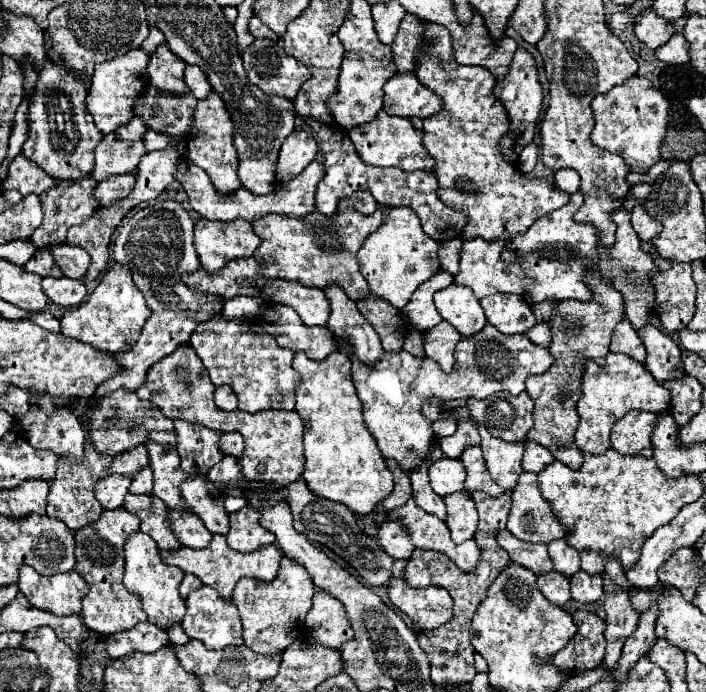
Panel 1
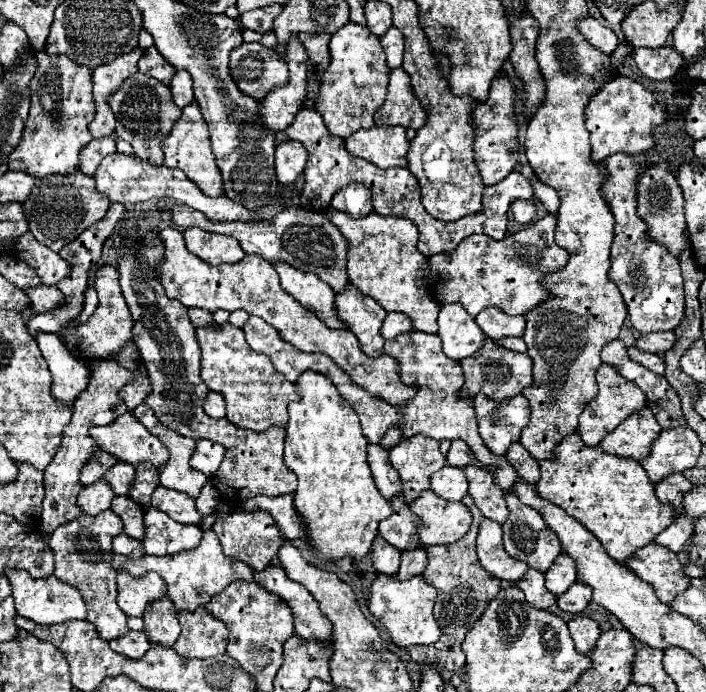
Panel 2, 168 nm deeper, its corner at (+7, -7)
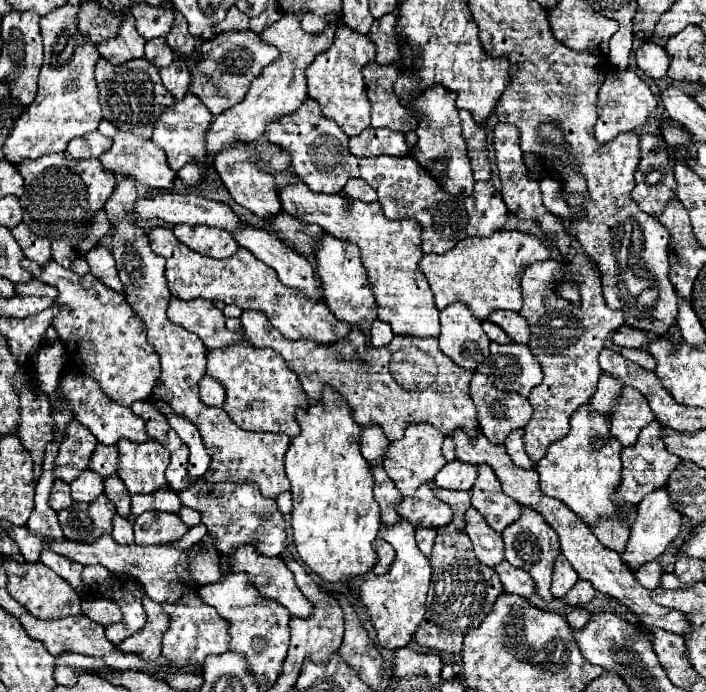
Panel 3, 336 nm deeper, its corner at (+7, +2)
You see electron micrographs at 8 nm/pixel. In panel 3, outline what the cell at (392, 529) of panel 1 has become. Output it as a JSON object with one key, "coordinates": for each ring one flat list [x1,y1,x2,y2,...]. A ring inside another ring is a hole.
{"coordinates":[[377,538,377,540,373,542,373,548,375,548,375,552,377,552,377,564,373,566,373,572,375,572,375,574,383,574,383,572,387,572,387,566,391,566,391,562,393,562,393,558,395,558,395,550,393,550,393,546,391,546,389,542,385,542,383,538]]}

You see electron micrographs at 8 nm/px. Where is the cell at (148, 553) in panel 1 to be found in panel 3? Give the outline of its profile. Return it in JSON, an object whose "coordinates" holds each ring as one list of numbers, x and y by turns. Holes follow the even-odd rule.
{"coordinates":[[115,514,113,538,119,544,133,544,133,540,135,540,135,536,133,536,133,522,131,520,123,520,119,514]]}

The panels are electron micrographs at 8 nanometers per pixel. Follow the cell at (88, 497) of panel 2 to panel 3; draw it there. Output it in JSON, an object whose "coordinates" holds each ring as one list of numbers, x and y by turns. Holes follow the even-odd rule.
{"coordinates":[[91,470,83,472,83,476,71,482,71,496,77,502,93,502,101,494,103,494,103,478,99,478]]}

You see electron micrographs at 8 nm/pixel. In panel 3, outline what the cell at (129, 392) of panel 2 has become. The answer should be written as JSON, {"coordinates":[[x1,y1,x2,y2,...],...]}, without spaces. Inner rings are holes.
{"coordinates":[[29,260,27,268,31,268,35,278,59,290,57,304,61,304,63,312,61,316,55,316,53,326,65,340,69,362,77,364,87,376,97,380,103,394,117,404,131,406,135,400,149,398,155,380,159,378,159,358,145,340,145,324,135,316,131,306,125,304,123,294,107,288,93,274,79,276,65,270,55,260,45,268,39,268]]}

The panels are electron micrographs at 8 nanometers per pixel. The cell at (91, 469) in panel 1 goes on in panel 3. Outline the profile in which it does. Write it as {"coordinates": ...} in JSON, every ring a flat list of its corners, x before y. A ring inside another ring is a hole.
{"coordinates":[[55,480,53,484,53,492,49,496,49,504,55,512,63,510,63,508,69,508,73,504,73,498,71,498,71,488,67,482,63,480]]}

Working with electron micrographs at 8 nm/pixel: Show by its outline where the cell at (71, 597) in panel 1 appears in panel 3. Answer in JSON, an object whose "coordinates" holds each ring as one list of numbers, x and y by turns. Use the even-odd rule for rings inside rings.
{"coordinates":[[7,558,7,592,21,604,25,606,35,618,43,618,43,620,53,620,53,618,65,618,65,616,75,616,81,614,81,598,79,594,73,590,73,586,63,580,61,576,57,576,51,568,43,566,41,562,37,564,19,564,11,558]]}

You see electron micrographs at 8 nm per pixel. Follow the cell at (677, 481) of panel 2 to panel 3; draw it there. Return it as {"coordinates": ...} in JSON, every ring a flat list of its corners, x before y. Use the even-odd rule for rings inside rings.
{"coordinates":[[659,488,655,492,649,492,637,506,637,520,631,526,631,538,627,542,627,552,623,554,623,562,631,566,631,570,635,570,641,564,657,558,679,536,681,524,683,524,683,514,675,508,675,502,671,500,669,490]]}

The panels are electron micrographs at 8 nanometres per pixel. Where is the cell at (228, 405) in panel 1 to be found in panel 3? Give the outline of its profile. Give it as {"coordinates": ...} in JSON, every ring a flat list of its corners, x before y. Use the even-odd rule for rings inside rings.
{"coordinates":[[205,376,199,382,199,394,201,394,201,402,207,406,223,406,223,386,217,380,211,380,209,376]]}

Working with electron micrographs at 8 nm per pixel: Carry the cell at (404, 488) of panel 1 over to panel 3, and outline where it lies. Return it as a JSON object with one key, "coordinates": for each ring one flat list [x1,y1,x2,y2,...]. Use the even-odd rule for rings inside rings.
{"coordinates":[[363,428,361,432,361,454,363,458,373,464,373,466,381,466,383,464,383,452,387,450,389,440,383,436,383,432,379,432,379,428]]}

